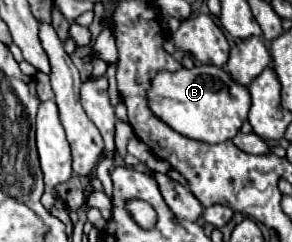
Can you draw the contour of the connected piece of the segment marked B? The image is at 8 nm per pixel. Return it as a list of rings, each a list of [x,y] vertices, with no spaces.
[[[199,65],[193,69],[181,69],[177,73],[157,73],[147,93],[151,111],[163,119],[177,133],[205,141],[205,143],[223,143],[235,133],[247,119],[251,107],[249,89],[237,83],[229,71],[217,65]]]

